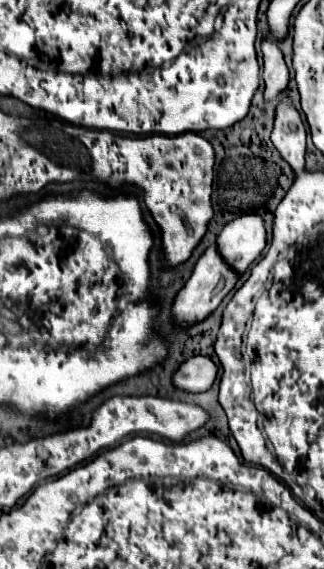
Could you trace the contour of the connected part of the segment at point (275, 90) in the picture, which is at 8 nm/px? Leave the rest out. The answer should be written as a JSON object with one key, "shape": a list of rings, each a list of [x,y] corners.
{"shape":[[[271,38],[261,40],[261,56],[263,56],[261,80],[265,84],[263,98],[269,102],[269,100],[275,100],[281,92],[287,90],[287,86],[289,86],[289,68],[283,60],[283,52],[279,50],[277,42],[273,42]]]}

